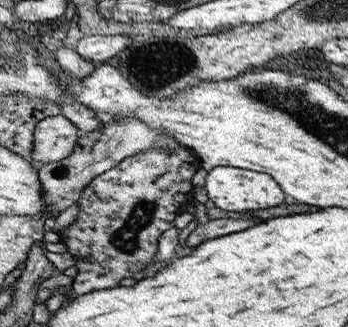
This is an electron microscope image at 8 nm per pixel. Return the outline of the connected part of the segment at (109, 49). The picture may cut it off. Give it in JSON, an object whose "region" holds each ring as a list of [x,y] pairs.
{"region":[[[124,35],[83,36],[74,43],[72,48],[84,61],[98,65],[106,59],[114,57],[120,50],[127,47],[132,40]]]}

